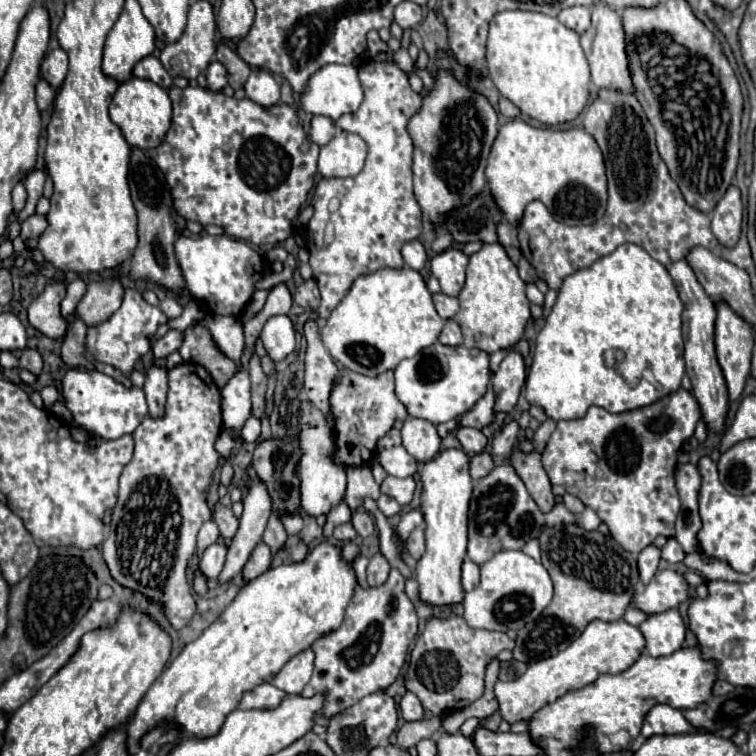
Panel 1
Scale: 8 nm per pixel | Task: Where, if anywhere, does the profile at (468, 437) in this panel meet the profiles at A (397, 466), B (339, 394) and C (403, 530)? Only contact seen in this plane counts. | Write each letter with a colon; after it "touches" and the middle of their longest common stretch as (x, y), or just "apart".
A: apart
B: apart
C: apart

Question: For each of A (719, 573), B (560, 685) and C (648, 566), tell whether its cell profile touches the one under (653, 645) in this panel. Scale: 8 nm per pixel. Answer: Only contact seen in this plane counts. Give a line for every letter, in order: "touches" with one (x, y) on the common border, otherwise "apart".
A: apart
B: touches (643, 637)
C: apart

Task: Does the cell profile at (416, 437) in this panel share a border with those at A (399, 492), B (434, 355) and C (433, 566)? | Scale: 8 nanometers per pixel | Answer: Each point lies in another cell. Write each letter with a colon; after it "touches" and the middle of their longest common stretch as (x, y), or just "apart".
A: apart
B: touches (423, 418)
C: touches (430, 459)

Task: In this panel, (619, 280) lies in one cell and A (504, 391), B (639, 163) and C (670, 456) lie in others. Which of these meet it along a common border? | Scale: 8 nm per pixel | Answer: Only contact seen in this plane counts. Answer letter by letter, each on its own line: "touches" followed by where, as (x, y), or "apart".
A: touches (523, 384)
B: touches (611, 252)
C: touches (619, 412)

